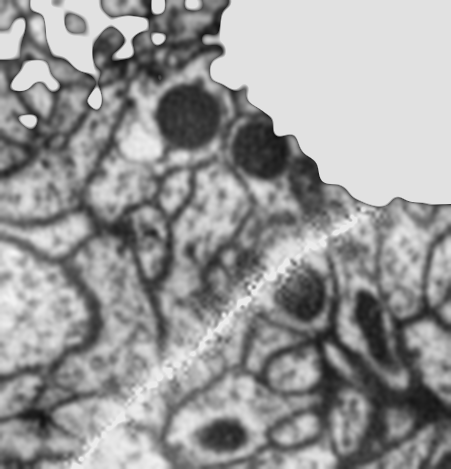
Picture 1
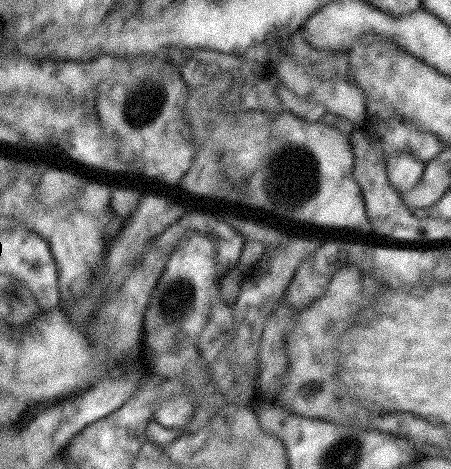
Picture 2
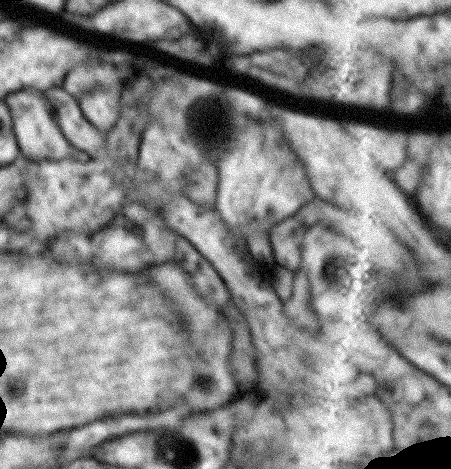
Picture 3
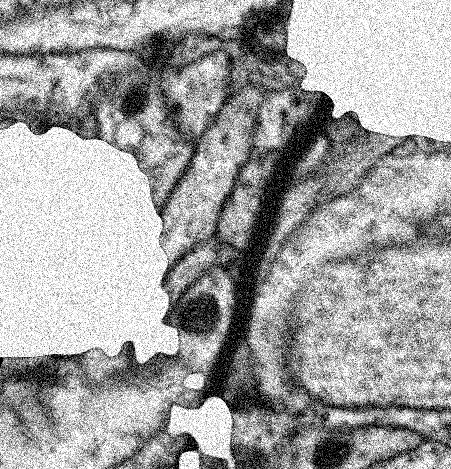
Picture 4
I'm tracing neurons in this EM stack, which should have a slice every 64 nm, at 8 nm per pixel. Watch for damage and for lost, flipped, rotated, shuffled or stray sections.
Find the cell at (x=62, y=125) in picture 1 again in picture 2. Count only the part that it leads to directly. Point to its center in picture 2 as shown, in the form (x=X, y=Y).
(x=404, y=172)

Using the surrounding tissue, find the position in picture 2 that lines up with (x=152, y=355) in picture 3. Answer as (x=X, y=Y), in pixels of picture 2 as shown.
(x=362, y=360)

